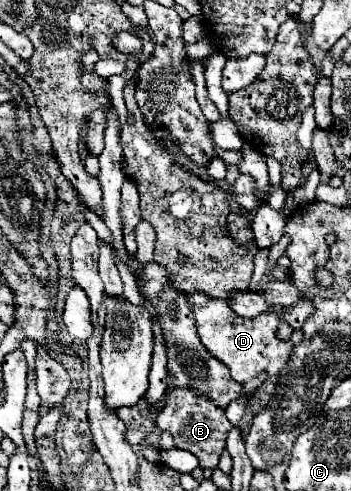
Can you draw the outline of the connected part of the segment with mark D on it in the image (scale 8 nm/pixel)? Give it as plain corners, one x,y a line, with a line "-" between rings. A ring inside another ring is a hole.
192,292
186,294
186,298
196,318
200,342
208,348
210,354
214,354
216,360
228,366
232,380
244,384
264,370
268,372
268,376
278,376
280,370
288,364
292,342
282,342
276,336
280,314
268,310
256,318
240,318
224,300
214,300
204,292

